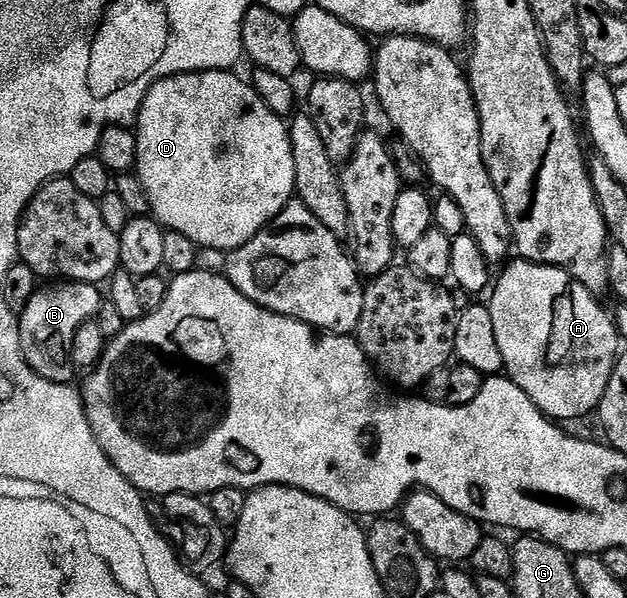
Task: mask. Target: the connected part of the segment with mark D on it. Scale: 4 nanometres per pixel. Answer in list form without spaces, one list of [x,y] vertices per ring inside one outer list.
[[[233,71],[225,72],[185,72],[179,76],[166,76],[162,80],[157,80],[150,87],[144,102],[138,111],[136,121],[136,154],[138,163],[136,165],[136,175],[144,186],[144,194],[148,194],[150,212],[153,219],[157,220],[163,228],[184,234],[184,238],[192,238],[192,242],[199,248],[215,248],[227,254],[235,248],[244,246],[260,230],[264,230],[281,214],[288,205],[295,199],[296,193],[296,162],[292,162],[292,142],[290,141],[290,130],[287,121],[281,116],[272,114],[268,106],[264,106],[264,100],[260,94],[256,94],[253,83],[241,80],[238,76],[233,76]]]

